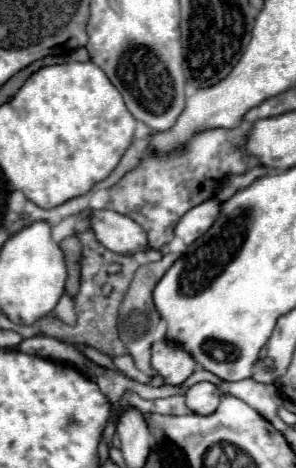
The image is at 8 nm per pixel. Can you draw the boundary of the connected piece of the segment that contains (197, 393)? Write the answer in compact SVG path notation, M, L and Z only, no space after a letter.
M198 382L186 392L186 406L194 414L212 414L218 408L220 390L212 382Z

